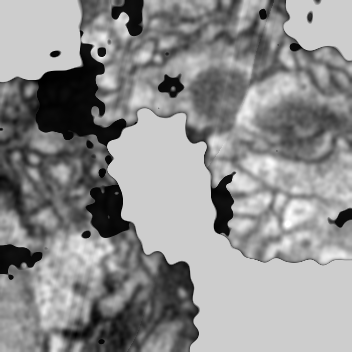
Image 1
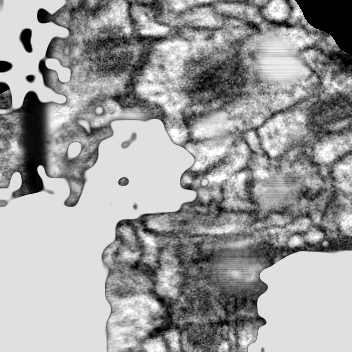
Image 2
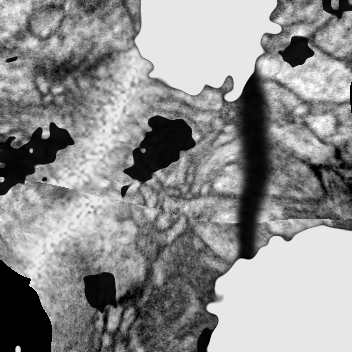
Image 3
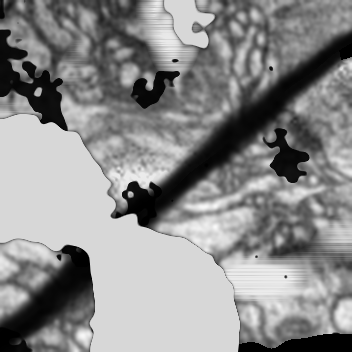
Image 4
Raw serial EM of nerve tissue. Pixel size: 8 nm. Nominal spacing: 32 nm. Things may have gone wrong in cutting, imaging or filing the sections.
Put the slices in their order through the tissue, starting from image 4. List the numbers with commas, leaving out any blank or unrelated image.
4, 3, 2, 1

